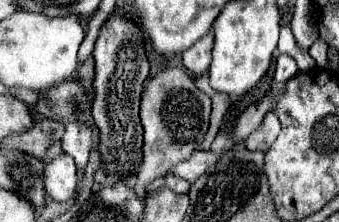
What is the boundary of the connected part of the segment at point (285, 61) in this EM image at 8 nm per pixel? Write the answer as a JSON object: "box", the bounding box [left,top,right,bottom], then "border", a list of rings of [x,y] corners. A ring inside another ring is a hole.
{"box":[275,54,299,82],"border":[[[279,54],[277,56],[277,64],[275,64],[275,82],[287,82],[289,78],[293,78],[299,72],[297,62],[289,56],[289,54]]]}

